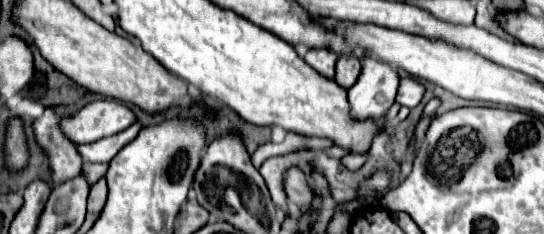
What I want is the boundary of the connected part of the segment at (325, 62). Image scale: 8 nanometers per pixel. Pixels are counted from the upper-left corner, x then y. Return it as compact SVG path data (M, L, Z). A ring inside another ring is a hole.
M310 48L304 56L306 64L310 64L316 72L320 72L322 76L334 78L334 66L338 60L338 54L330 48Z

